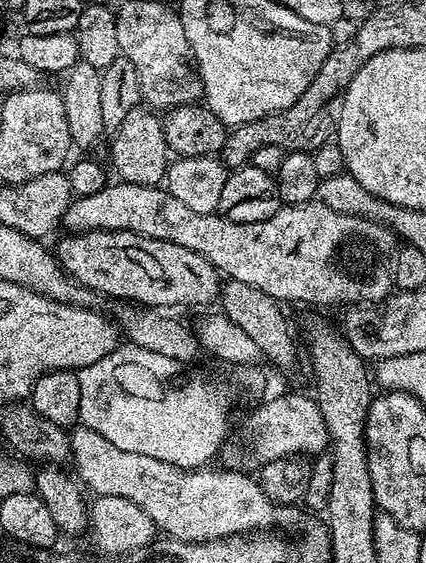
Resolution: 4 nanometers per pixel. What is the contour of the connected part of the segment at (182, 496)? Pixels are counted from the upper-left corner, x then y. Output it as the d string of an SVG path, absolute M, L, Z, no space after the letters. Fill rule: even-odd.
M84 426L76 427L69 437L70 457L78 472L76 475L94 491L94 495L134 502L151 518L160 533L165 532L178 543L199 543L269 529L301 528L305 524L306 513L300 507L273 503L263 494L260 483L244 471L207 472L209 470L177 467L172 461L159 462L157 458L119 450L103 435Z

